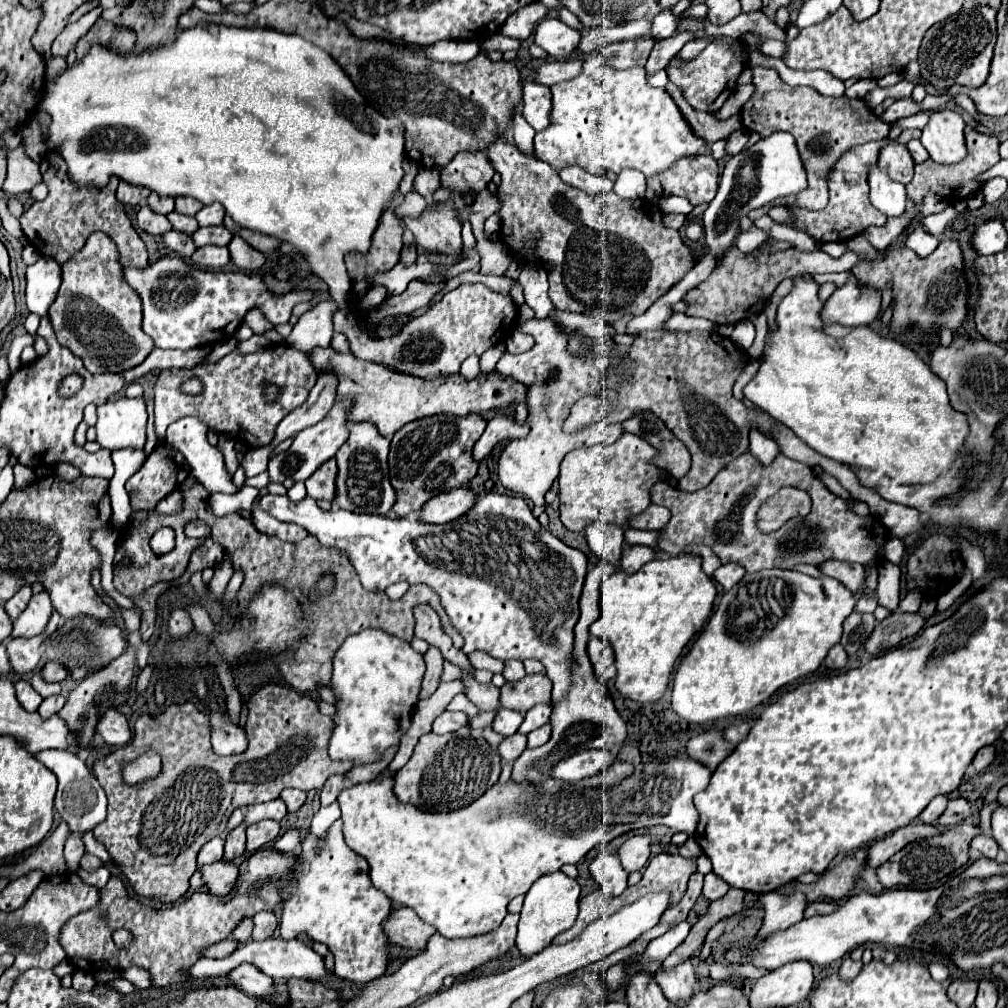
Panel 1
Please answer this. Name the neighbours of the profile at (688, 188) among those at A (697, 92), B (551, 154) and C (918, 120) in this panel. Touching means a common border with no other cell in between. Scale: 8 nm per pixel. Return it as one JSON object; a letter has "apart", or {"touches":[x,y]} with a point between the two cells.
{"A":"apart","B":{"touches":[679,160]},"C":"apart"}

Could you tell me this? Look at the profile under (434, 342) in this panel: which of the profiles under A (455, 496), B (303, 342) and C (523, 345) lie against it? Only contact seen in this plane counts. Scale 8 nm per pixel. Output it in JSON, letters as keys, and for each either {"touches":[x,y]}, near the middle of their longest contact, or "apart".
{"A":"apart","B":{"touches":[332,320]},"C":{"touches":[508,333]}}

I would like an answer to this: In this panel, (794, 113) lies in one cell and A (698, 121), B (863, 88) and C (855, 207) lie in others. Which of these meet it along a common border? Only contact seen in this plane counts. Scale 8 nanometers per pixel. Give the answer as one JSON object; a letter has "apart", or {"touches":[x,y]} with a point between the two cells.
{"A":{"touches":[741,120]},"B":{"touches":[853,98]},"C":{"touches":[830,173]}}

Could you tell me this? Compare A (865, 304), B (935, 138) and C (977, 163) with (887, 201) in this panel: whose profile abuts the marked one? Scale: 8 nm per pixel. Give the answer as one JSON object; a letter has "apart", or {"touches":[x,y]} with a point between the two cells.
{"A":"apart","B":"apart","C":{"touches":[906,195]}}

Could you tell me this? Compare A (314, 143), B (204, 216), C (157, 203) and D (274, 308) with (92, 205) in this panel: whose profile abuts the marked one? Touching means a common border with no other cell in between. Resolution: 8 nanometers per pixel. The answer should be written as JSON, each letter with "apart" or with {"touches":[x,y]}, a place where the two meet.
{"A":{"touches":[73,180]},"B":"apart","C":"apart","D":{"touches":[136,267]}}

